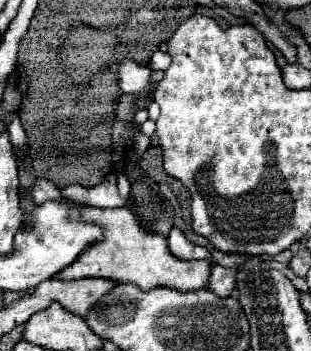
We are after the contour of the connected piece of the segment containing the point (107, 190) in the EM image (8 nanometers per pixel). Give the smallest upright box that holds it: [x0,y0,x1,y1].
[63,174,125,208]

